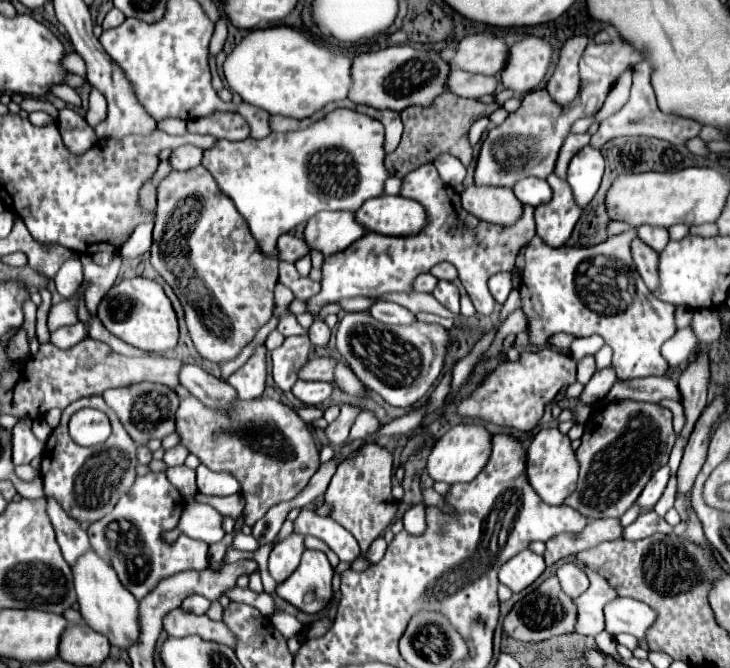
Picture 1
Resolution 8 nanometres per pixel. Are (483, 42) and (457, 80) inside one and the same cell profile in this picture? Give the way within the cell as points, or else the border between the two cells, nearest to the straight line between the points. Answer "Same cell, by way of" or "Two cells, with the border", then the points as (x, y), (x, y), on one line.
Two cells, with the border (451, 68), (458, 68), (467, 71), (471, 74), (485, 75), (488, 77), (494, 76)

